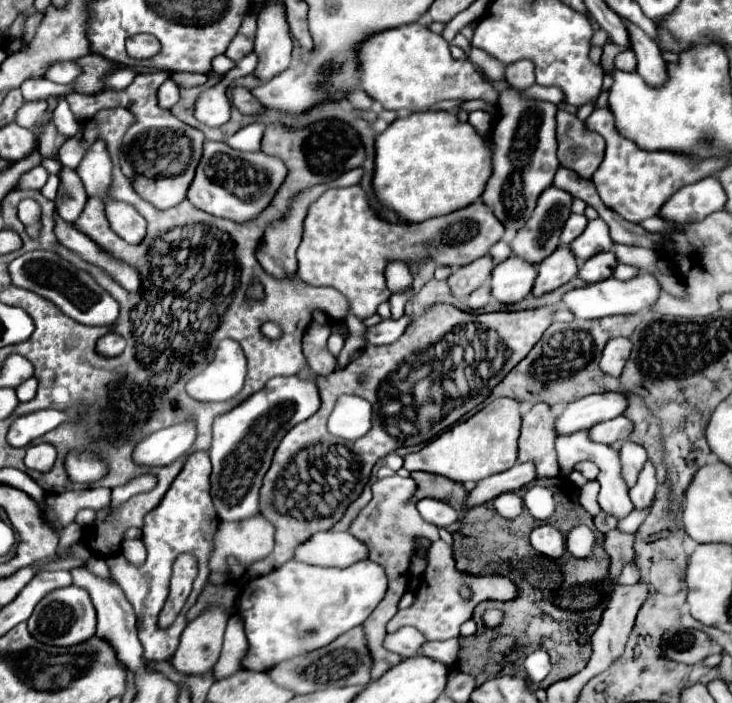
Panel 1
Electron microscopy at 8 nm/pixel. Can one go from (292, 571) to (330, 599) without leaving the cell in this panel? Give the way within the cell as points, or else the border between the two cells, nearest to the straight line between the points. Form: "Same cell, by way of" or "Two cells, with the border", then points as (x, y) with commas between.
Same cell, by way of (304, 592)

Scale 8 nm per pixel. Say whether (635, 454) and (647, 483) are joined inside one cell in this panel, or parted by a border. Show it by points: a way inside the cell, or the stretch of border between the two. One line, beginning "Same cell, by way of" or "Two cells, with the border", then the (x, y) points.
Two cells, with the border (630, 488), (633, 488), (635, 486), (639, 473), (643, 470), (644, 464), (648, 460)

